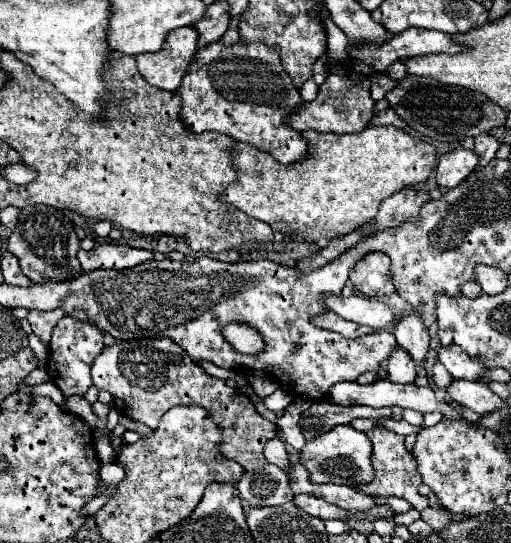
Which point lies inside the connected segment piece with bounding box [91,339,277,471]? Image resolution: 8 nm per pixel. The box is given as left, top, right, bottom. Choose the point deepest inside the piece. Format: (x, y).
(146, 377)

